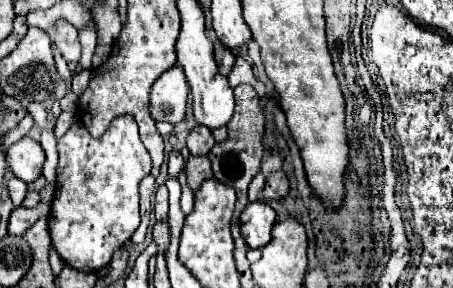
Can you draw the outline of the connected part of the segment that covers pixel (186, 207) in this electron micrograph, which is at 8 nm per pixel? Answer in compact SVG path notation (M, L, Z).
M179 177L179 183L181 183L181 187L183 187L183 195L181 195L181 209L183 209L183 213L185 213L185 215L189 215L189 213L191 213L191 209L193 209L193 191L189 189L189 185L187 185L185 177Z

